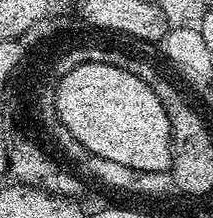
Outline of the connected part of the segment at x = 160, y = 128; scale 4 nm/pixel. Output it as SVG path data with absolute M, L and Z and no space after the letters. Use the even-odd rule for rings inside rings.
M83 63L77 68L71 69L66 75L60 76L55 83L56 88L56 117L63 126L69 130L71 138L78 145L85 147L92 155L105 157L110 161L119 161L122 165L130 166L131 169L139 171L169 171L173 166L173 142L171 141L171 125L167 113L163 109L163 105L159 101L159 97L155 97L155 93L147 86L142 79L135 77L131 73L127 73L121 68L117 68L111 64L101 63Z

